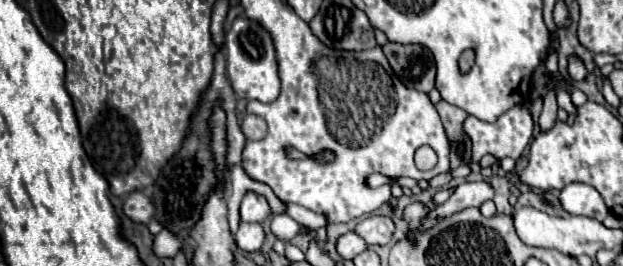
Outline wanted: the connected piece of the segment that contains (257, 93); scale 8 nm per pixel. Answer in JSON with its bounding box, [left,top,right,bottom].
[226,17,280,103]

